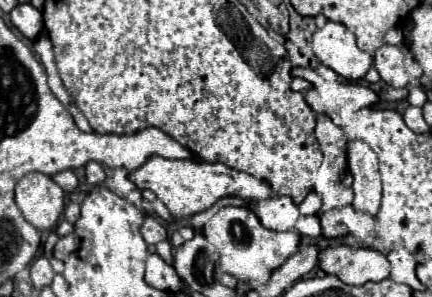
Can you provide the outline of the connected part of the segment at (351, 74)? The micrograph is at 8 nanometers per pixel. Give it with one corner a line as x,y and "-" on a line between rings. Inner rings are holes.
326,22
324,28
314,32
312,50
314,50
314,54
318,56
318,60
322,64
328,64
334,72
338,72
342,78
348,78
348,80
360,80
372,68
372,54
360,50
356,46
354,34
344,24
338,24
338,22

